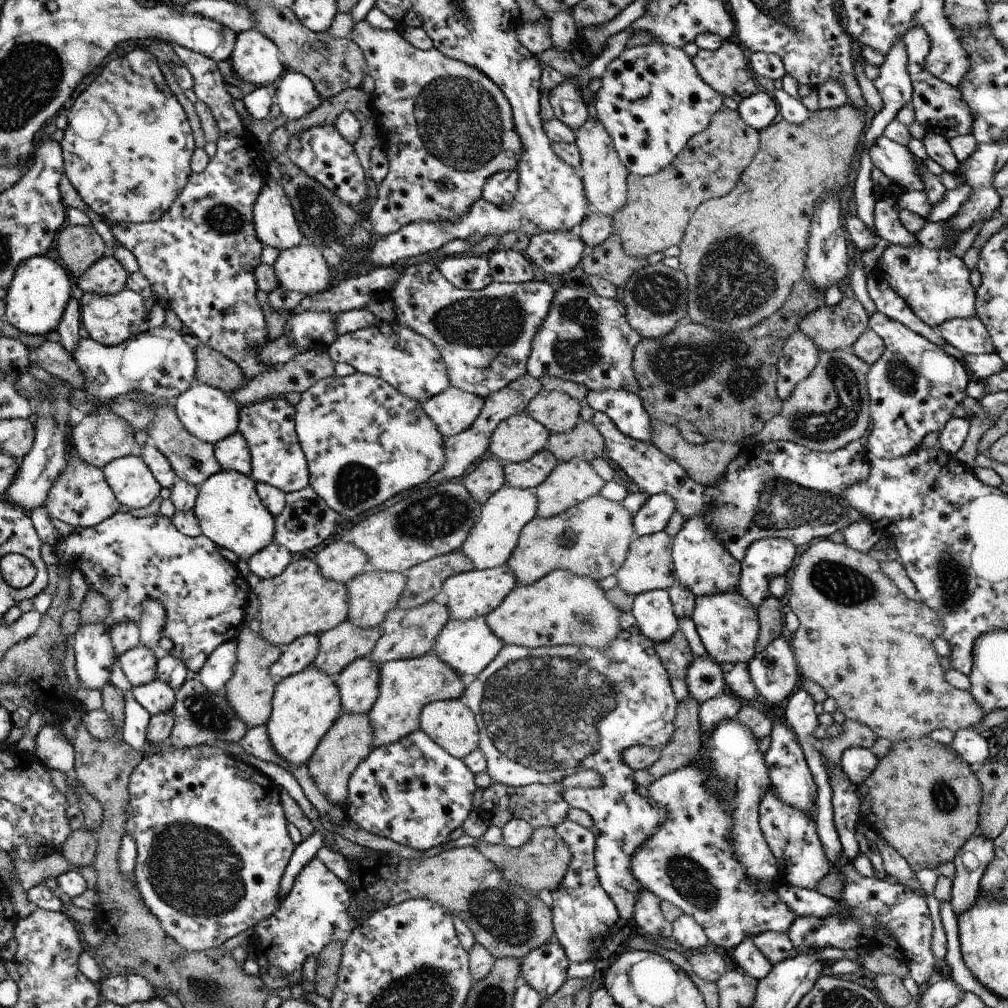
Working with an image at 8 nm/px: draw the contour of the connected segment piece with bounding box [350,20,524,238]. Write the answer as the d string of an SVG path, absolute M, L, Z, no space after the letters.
M364 20L358 22L351 30L350 37L364 52L366 62L368 62L369 73L375 82L375 90L372 93L371 105L374 110L374 118L377 120L379 130L380 146L384 148L389 162L389 171L383 181L379 184L377 190L377 198L374 200L374 205L370 207L365 215L366 226L370 230L374 238L385 237L392 233L397 233L403 226L410 223L428 221L433 223L455 223L464 215L469 213L470 207L481 199L484 192L485 182L493 176L494 173L502 171L516 171L520 165L521 154L524 152L523 142L520 141L520 135L514 127L514 119L512 118L512 104L506 98L504 91L484 72L479 71L476 67L471 67L468 63L463 63L456 59L448 58L439 50L432 47L430 50L418 50L412 46L404 36L402 29L377 29L370 22Z

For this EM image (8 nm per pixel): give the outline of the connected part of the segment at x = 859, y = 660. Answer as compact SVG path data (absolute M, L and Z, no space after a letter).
M829 539L818 540L800 556L798 564L796 563L796 566L794 566L791 580L787 608L796 614L800 626L794 634L789 636L789 639L799 674L802 678L809 678L818 686L822 686L826 694L830 698L834 698L837 710L845 714L847 720L869 726L870 730L876 733L877 738L887 738L895 744L906 739L926 737L933 730L941 728L947 728L955 733L959 730L972 729L988 714L981 709L981 706L978 706L970 691L957 689L944 678L945 671L940 665L940 654L933 645L938 637L942 637L942 619L935 613L934 609L924 604L922 600L910 600L904 593L901 593L894 581L891 581L891 578L883 573L881 562L870 557L870 554L858 552L846 543L838 544Z

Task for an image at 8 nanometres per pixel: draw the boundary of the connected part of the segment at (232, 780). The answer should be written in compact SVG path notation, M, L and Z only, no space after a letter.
M215 744L198 745L179 749L167 745L160 752L144 756L140 764L129 776L129 805L127 808L129 817L126 821L126 833L130 833L137 846L134 884L138 889L141 899L146 903L147 909L160 921L161 929L168 938L175 940L187 951L205 951L218 948L228 938L244 932L250 926L257 925L260 920L265 920L280 908L281 882L289 866L288 860L292 860L294 842L286 830L286 816L280 804L280 790L272 784L270 777L260 769L248 764L246 761L229 754L216 747Z

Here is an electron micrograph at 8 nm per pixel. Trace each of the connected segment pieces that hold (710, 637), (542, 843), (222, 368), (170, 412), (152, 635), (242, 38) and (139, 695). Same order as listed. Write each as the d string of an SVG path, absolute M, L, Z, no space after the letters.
M737 588L717 595L696 597L691 619L694 621L707 655L719 665L748 663L754 658L760 628L757 610L739 593Z
M554 827L534 829L530 842L518 848L509 847L505 843L495 845L480 839L475 839L473 847L499 868L508 882L511 882L514 886L523 886L526 890L538 895L544 888L552 892L562 885L573 856L570 846L564 842Z
M204 344L198 345L194 352L197 362L195 378L204 385L231 394L233 390L242 388L248 382L241 368L225 354Z
M170 405L157 408L157 418L153 420L153 425L146 431L150 436L151 443L166 455L172 464L178 479L185 480L199 487L207 478L216 474L222 468L216 460L213 444L202 442L192 436L180 422L177 412Z
M146 600L143 615L137 623L139 642L146 645L146 648L149 648L157 659L164 658L168 652L158 646L158 641L162 638L161 630L165 623L164 607L155 600Z
M248 29L237 34L237 42L229 62L234 76L244 82L249 90L256 86L274 83L282 76L284 66L278 58L277 43L258 29Z
M156 678L148 684L133 687L132 694L152 717L170 713L175 705L174 689Z

